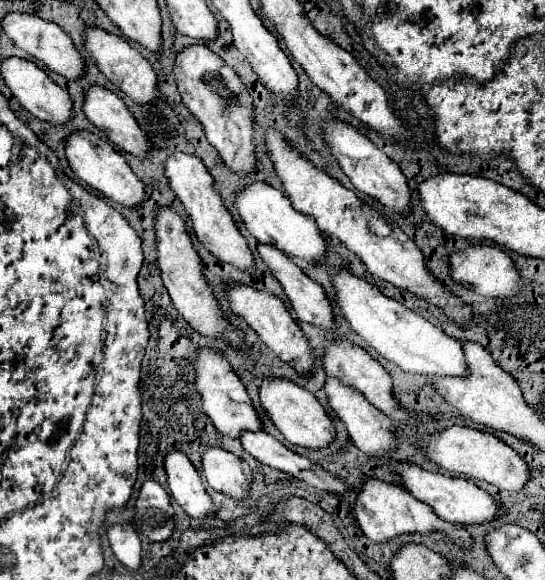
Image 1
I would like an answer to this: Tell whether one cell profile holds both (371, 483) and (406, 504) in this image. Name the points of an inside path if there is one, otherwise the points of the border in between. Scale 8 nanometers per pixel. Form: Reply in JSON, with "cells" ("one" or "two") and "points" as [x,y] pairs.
{"cells":"one","points":[[388,493]]}

